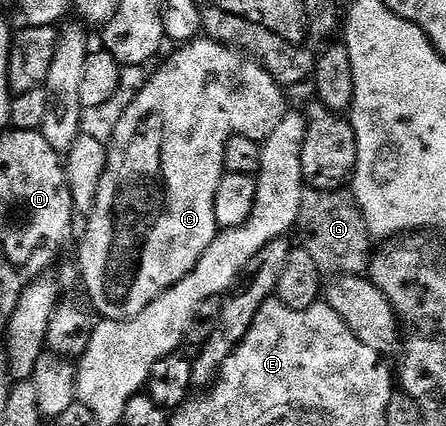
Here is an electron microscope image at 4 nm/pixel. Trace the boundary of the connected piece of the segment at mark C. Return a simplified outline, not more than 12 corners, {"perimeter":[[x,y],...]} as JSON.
{"perimeter":[[199,37],[122,111],[106,157],[160,165],[130,319],[219,233],[224,145],[288,114],[273,75]]}

